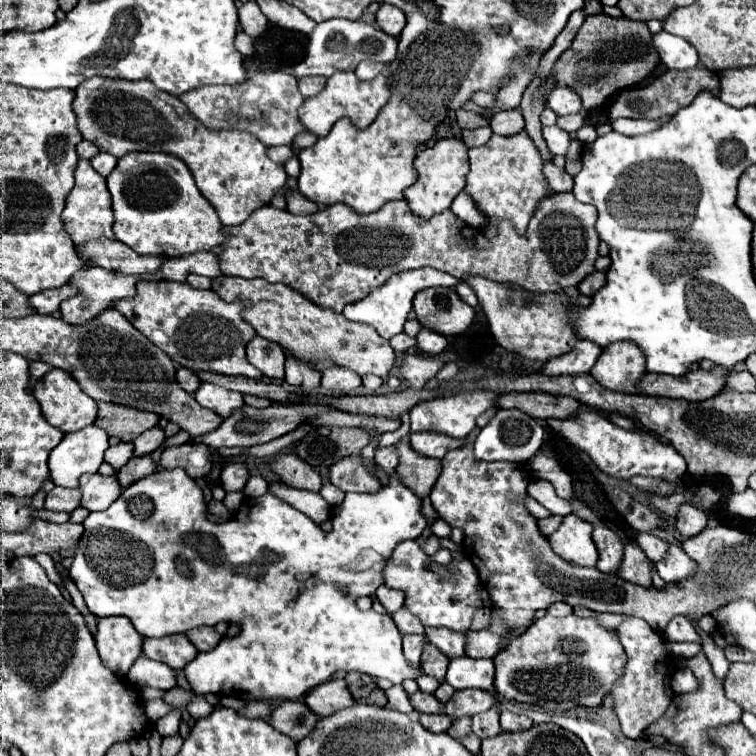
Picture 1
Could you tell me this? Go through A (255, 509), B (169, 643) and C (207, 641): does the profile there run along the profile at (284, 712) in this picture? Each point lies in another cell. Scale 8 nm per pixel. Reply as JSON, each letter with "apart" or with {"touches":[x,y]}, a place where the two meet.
{"A":{"touches":[292,699]},"B":"apart","C":"apart"}

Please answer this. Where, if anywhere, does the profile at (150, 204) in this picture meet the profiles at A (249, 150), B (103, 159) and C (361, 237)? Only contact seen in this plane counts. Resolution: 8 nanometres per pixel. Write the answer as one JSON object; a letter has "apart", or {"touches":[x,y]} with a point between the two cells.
{"A":{"touches":[190,172]},"B":{"touches":[112,169]},"C":{"touches":[225,235]}}

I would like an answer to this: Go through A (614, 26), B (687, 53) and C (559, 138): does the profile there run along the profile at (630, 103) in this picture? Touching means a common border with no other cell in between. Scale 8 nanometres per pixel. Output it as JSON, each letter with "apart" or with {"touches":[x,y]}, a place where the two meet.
{"A":{"touches":[622,90]},"B":{"touches":[682,69]},"C":"apart"}

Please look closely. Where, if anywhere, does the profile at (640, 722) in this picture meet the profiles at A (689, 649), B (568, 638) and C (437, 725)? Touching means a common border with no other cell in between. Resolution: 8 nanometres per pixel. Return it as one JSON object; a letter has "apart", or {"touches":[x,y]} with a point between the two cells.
{"A":{"touches":[667,653]},"B":{"touches":[626,659]},"C":"apart"}

